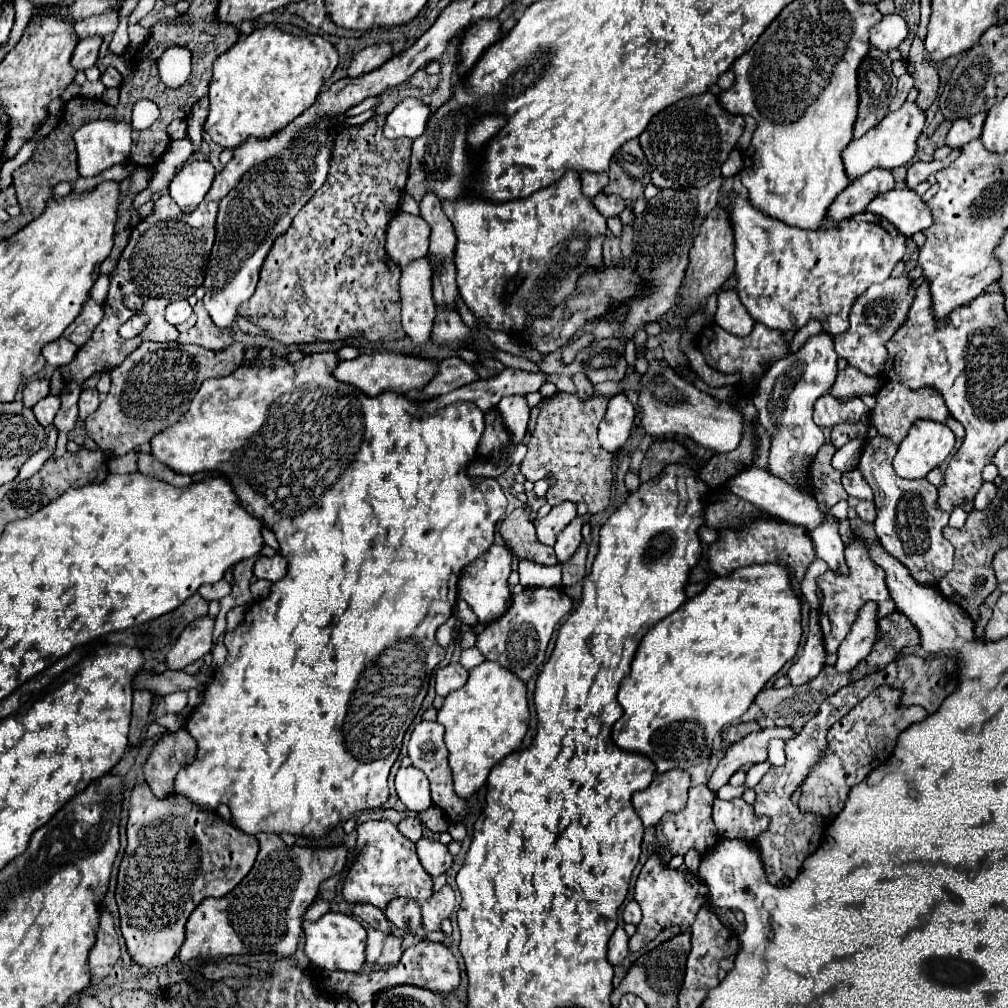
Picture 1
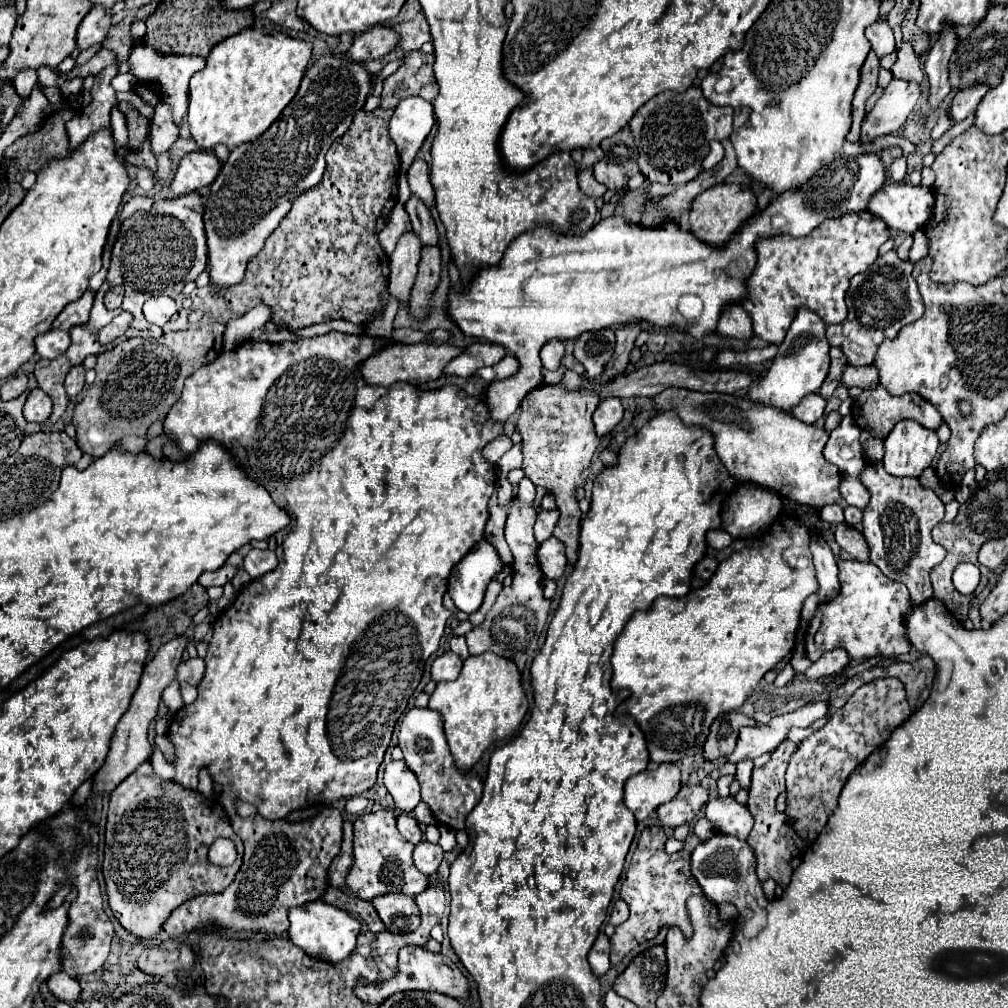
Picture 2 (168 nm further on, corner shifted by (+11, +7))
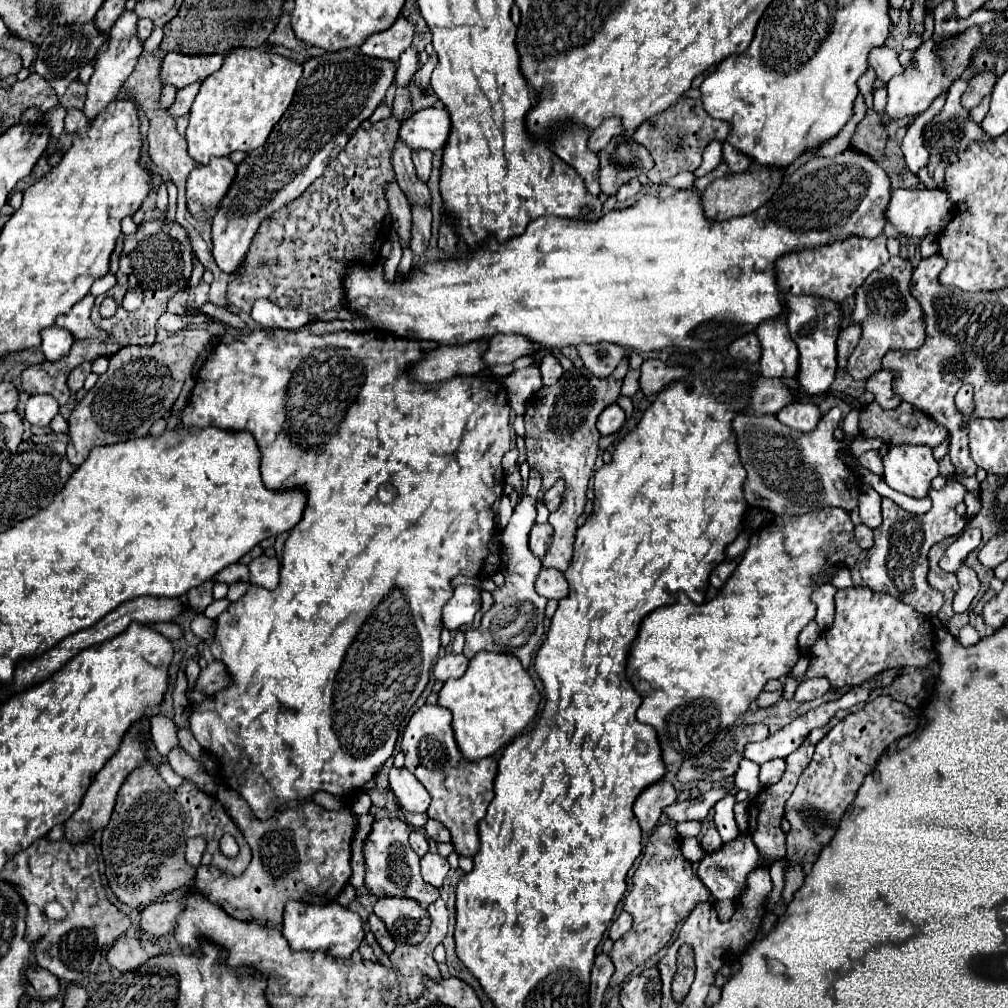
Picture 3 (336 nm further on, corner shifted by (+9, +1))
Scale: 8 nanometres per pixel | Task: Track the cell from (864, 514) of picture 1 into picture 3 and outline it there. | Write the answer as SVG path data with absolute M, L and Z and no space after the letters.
M860 524L860 526L856 526L856 530L854 530L854 534L856 534L856 540L858 540L858 544L860 544L860 548L866 552L872 544L874 544L874 538L872 538L872 530L868 528L868 526L864 526L864 524Z

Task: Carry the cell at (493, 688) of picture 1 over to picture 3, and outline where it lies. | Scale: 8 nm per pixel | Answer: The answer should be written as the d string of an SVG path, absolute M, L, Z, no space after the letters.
M496 652L476 654L470 660L466 674L446 680L438 696L438 704L452 712L456 742L468 760L480 760L504 748L506 742L518 736L534 720L542 700L520 660Z

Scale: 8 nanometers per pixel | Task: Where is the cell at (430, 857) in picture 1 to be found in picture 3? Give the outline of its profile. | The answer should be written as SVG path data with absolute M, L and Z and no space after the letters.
M430 852L420 860L420 866L422 866L422 878L436 888L442 886L450 870L450 864L446 858L442 858L440 854L430 854Z

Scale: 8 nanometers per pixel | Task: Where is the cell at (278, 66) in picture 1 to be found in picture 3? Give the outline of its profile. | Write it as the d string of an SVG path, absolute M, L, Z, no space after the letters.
M234 50L224 58L218 72L210 74L192 104L190 122L186 128L188 154L198 164L208 164L210 156L230 156L232 152L250 152L262 146L272 132L272 126L282 118L296 84L300 80L302 66L284 56L252 50Z

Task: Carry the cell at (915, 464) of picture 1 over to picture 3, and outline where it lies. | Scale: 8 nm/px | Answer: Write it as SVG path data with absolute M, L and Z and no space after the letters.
M892 446L890 452L884 456L884 482L912 498L926 498L930 490L932 478L938 476L938 462L932 456L932 450L926 446Z

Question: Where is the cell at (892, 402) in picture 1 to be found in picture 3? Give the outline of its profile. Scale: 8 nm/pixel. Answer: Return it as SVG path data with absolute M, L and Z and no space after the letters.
M872 402L862 410L860 416L860 432L866 434L868 438L880 438L884 444L892 444L892 446L900 446L900 444L918 444L918 446L928 446L928 448L936 448L938 444L942 444L948 438L948 430L944 426L940 426L936 420L928 418L928 414L924 414L922 410L914 408L908 402L902 402L896 410L884 410L880 408L880 404Z

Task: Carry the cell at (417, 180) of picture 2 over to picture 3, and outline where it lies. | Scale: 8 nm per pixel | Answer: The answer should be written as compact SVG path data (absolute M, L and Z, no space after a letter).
M414 150L412 160L416 166L416 172L420 174L420 180L428 180L430 170L432 170L432 152L430 150Z

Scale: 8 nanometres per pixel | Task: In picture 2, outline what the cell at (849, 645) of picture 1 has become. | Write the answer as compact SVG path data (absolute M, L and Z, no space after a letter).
M838 646L838 648L830 650L830 652L824 652L822 658L816 660L816 662L804 672L804 676L806 676L806 678L812 678L812 680L820 680L820 678L824 678L824 676L832 676L832 674L844 670L844 668L848 666L848 662L850 662L848 652Z

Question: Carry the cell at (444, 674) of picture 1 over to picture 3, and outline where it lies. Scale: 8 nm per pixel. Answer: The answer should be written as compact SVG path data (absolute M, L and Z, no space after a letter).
M446 654L434 664L434 676L436 680L446 682L448 678L460 678L468 668L468 658L464 654Z

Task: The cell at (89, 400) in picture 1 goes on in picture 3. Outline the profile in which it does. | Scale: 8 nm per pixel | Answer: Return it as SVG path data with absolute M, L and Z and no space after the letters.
M84 362L84 364L76 366L76 368L68 374L68 386L70 386L70 390L72 390L72 392L82 390L84 380L86 380L86 376L88 376L90 372L92 372L92 362Z

